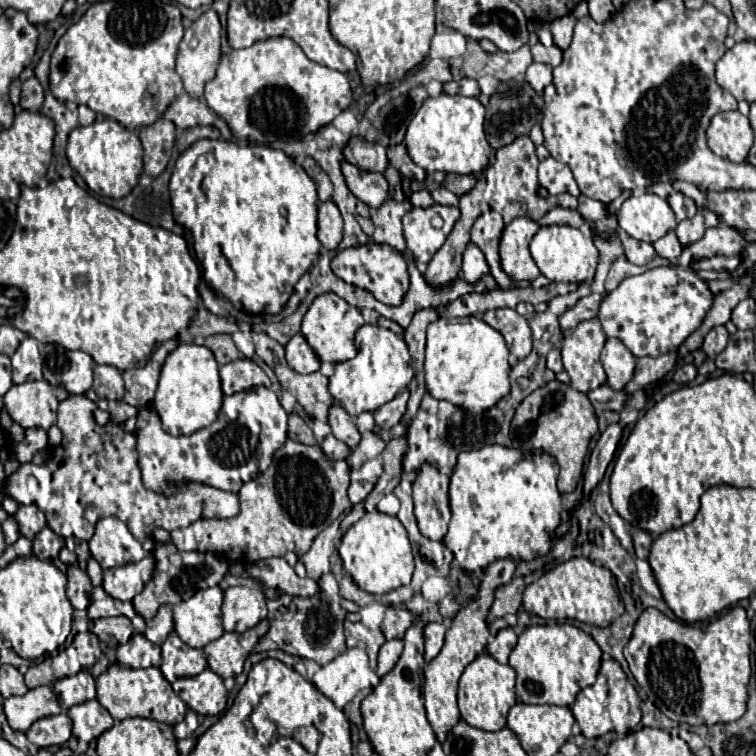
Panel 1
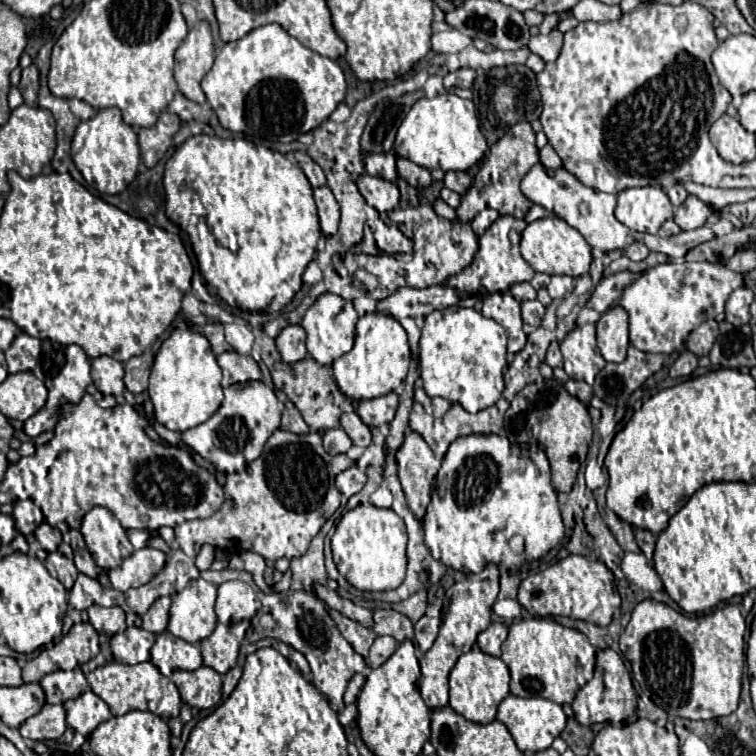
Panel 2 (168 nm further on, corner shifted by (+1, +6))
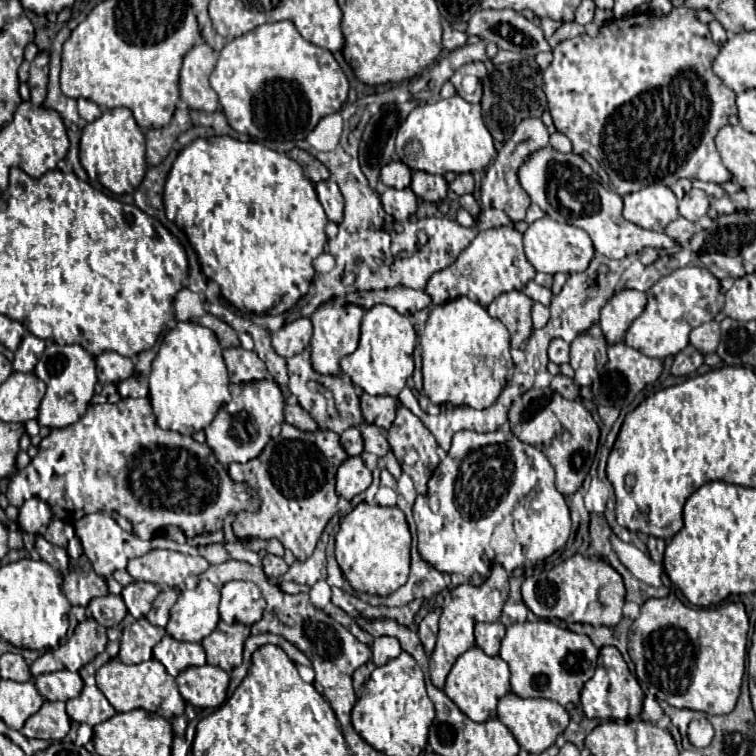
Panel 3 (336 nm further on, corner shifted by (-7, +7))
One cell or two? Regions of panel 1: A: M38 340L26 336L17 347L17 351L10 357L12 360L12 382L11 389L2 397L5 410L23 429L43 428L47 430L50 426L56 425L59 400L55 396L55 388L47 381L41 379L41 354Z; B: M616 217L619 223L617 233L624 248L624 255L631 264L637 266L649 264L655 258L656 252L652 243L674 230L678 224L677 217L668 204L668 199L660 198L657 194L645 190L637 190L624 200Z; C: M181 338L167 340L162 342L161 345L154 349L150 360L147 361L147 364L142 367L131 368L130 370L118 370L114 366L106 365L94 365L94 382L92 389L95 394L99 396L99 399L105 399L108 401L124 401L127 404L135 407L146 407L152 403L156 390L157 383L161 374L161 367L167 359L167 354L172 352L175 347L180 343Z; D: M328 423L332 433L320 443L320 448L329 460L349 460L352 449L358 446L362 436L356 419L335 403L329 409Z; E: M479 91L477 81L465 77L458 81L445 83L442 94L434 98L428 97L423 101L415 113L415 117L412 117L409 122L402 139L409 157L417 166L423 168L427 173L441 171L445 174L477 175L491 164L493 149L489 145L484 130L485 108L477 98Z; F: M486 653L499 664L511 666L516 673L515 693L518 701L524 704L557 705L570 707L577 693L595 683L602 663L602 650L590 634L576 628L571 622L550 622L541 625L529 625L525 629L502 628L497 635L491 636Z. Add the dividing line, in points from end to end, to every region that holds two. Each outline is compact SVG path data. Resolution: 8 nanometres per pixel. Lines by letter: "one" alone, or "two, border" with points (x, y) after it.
A: two, border (42, 379), (28, 381), (14, 383)
B: two, border (618, 229), (621, 228), (628, 235), (636, 239), (651, 243)
C: two, border (122, 371), (124, 385), (123, 400)
D: two, border (332, 432), (342, 441), (352, 448)
E: two, border (443, 91), (451, 94), (476, 97)
F: two, border (518, 632), (516, 642), (507, 659), (508, 664)

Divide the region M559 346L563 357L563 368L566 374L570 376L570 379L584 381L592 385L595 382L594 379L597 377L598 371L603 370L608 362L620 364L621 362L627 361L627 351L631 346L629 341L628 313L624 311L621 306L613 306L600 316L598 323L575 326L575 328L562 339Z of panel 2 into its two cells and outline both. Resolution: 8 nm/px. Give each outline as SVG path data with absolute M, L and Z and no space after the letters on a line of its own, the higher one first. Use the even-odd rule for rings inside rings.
M613 306L596 323L597 346L606 363L627 361L629 341L628 313L621 306Z
M596 323L575 326L559 343L563 368L570 379L592 385L598 371L606 366L597 346Z

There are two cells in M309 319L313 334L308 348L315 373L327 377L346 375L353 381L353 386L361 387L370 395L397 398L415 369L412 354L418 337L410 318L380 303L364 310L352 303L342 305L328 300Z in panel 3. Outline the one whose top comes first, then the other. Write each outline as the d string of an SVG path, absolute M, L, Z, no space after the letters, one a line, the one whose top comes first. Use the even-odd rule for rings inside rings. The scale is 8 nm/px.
M328 300L312 313L309 319L313 325L313 334L308 348L315 373L327 377L342 375L340 361L358 348L364 312L365 310L358 305L342 305L334 300Z
M378 303L365 310L358 348L340 361L342 375L350 377L353 386L361 387L370 395L390 395L397 398L415 369L412 354L418 345L418 337L410 321L410 318L400 315L389 305Z

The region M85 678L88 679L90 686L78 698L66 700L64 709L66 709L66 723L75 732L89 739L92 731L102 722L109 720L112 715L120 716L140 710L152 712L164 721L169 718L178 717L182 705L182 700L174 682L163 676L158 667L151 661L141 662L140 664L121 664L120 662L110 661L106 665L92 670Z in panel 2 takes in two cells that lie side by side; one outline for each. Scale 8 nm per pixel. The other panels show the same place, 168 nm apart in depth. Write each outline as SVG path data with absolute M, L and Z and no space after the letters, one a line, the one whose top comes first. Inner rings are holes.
M110 661L89 672L85 678L88 679L92 692L106 702L110 713L114 716L120 716L132 710L140 710L152 712L152 714L167 721L180 714L183 702L177 686L168 677L163 676L158 667L151 661L135 665Z
M92 689L86 690L78 698L66 700L63 705L66 709L67 727L70 726L86 739L89 739L96 727L112 717L106 702L94 694Z

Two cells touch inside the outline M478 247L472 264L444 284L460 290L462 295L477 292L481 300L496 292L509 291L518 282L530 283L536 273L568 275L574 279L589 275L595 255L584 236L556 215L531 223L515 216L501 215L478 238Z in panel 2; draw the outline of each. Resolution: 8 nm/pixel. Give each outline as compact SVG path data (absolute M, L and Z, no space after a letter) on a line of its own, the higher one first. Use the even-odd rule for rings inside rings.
M501 215L489 226L489 229L485 230L483 236L478 238L479 250L472 264L461 274L457 274L457 277L451 277L444 284L460 290L462 295L477 292L480 294L480 299L483 300L493 293L509 291L509 288L518 282L530 283L537 272L524 260L520 252L522 232L526 226L528 223L525 219Z
M556 215L528 223L522 232L520 252L537 273L568 275L574 279L589 275L590 263L595 255L594 249L586 242L584 236Z

